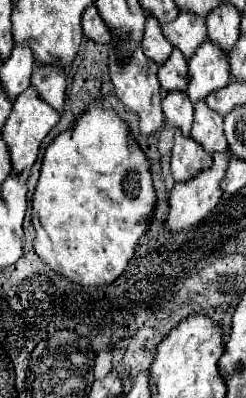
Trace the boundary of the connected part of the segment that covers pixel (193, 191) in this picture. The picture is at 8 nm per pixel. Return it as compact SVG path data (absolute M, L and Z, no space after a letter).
M230 151L228 153L216 153L216 157L212 157L212 169L206 169L204 173L200 173L202 177L194 177L190 183L186 181L184 185L174 185L174 189L170 191L170 209L168 209L168 217L164 221L164 229L168 233L180 233L186 231L194 225L198 225L220 201L222 197L222 189L220 189L220 181L226 173L228 161L230 161Z

